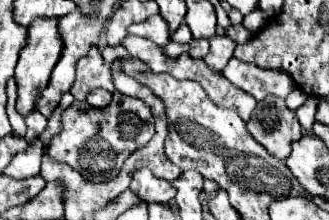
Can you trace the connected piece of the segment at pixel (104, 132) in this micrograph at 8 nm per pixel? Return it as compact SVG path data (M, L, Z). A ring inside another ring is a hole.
M114 92L114 100L108 108L96 110L84 102L74 100L62 114L62 130L46 146L46 156L64 162L78 170L88 182L108 182L120 170L124 160L138 148L146 146L154 136L154 118L148 108L138 98Z

